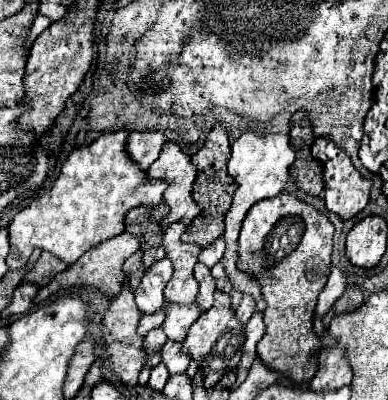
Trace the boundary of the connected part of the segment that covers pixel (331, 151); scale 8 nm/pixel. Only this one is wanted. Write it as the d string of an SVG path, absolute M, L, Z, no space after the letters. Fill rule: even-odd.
M316 139L312 145L312 157L324 167L324 203L330 213L336 213L340 219L352 219L356 213L360 213L368 203L368 193L372 183L364 179L358 169L352 165L350 157L336 147L330 139Z

